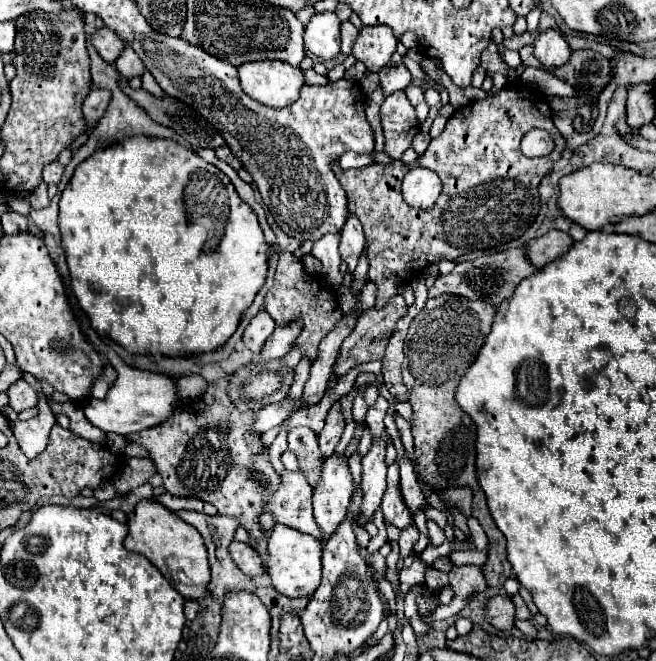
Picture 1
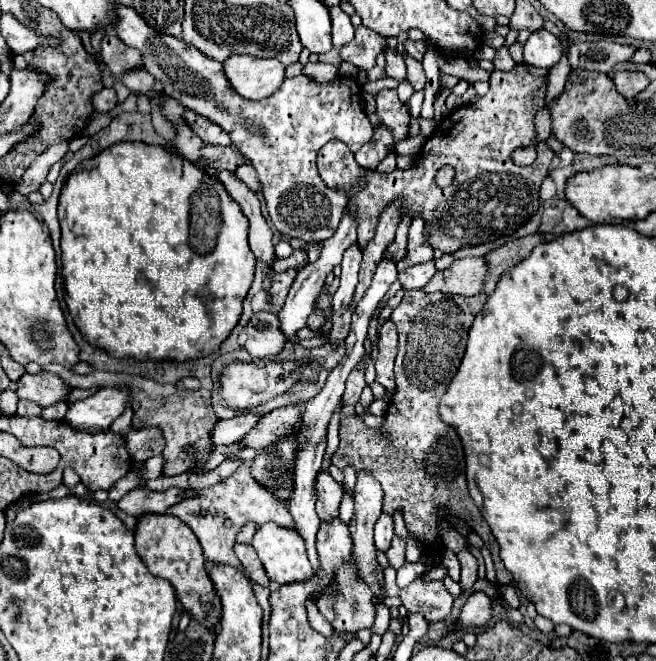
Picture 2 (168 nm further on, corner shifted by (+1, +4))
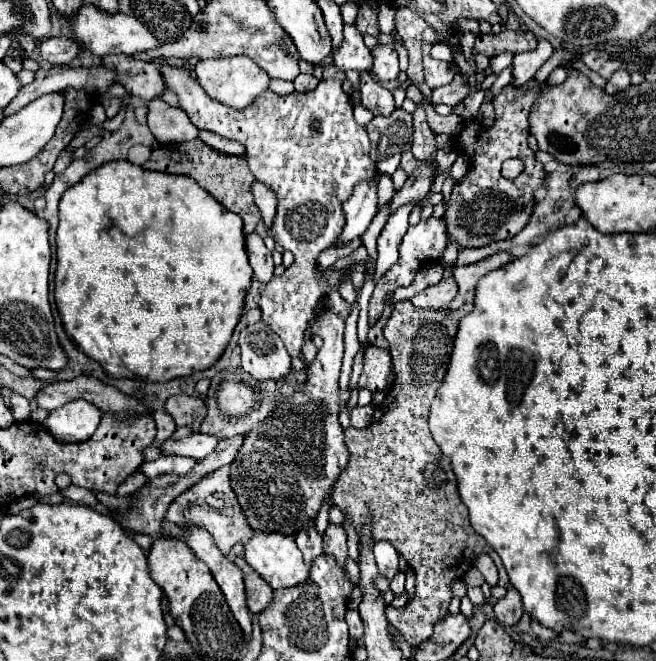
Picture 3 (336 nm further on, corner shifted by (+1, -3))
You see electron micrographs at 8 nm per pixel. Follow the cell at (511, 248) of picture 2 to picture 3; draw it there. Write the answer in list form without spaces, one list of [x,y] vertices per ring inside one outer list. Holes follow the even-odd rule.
[[[495,253],[487,259],[481,259],[473,265],[465,265],[465,267],[455,267],[453,269],[453,279],[459,287],[457,291],[457,299],[453,299],[449,303],[449,309],[457,309],[459,305],[463,303],[471,303],[473,301],[473,295],[475,295],[475,285],[477,281],[487,275],[489,271],[497,269],[497,267],[503,267],[505,263],[509,263],[513,257],[509,253]]]

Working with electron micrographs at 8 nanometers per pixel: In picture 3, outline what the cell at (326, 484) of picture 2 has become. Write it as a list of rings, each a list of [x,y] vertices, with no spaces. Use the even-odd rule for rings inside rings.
[[[329,525],[327,533],[323,537],[323,543],[325,543],[325,553],[333,555],[335,561],[341,567],[345,567],[345,559],[347,559],[347,535],[345,535],[345,529]]]

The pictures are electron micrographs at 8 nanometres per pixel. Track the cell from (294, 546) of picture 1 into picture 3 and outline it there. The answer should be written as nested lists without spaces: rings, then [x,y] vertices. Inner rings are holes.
[[[253,535],[243,549],[243,559],[271,585],[271,589],[285,589],[303,583],[309,567],[297,551],[291,535]]]

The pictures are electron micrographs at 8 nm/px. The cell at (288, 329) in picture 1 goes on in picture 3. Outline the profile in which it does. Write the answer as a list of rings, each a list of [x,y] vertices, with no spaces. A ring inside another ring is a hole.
[[[377,177],[373,181],[361,181],[353,187],[351,197],[343,203],[343,211],[347,217],[345,229],[341,233],[341,239],[337,245],[341,243],[349,243],[355,237],[361,237],[371,219],[377,215],[379,205],[377,205]]]

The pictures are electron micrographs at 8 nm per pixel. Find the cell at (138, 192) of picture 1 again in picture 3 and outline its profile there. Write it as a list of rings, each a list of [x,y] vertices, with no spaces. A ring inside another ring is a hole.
[[[117,161],[117,163],[105,163],[105,167],[99,167],[97,171],[91,171],[81,179],[81,183],[73,185],[59,203],[59,224],[57,227],[57,269],[55,269],[55,305],[59,311],[59,317],[63,321],[65,333],[77,343],[77,347],[95,359],[107,377],[127,377],[127,379],[145,379],[149,383],[165,383],[175,377],[185,377],[195,371],[209,369],[217,363],[225,347],[229,345],[231,333],[241,317],[243,311],[243,299],[249,291],[251,283],[251,265],[247,261],[245,251],[245,235],[241,231],[241,217],[233,215],[231,211],[225,211],[221,203],[213,199],[201,185],[197,185],[195,179],[189,177],[177,177],[177,175],[165,175],[165,173],[153,173],[143,171],[139,165],[133,165],[129,161]]]

